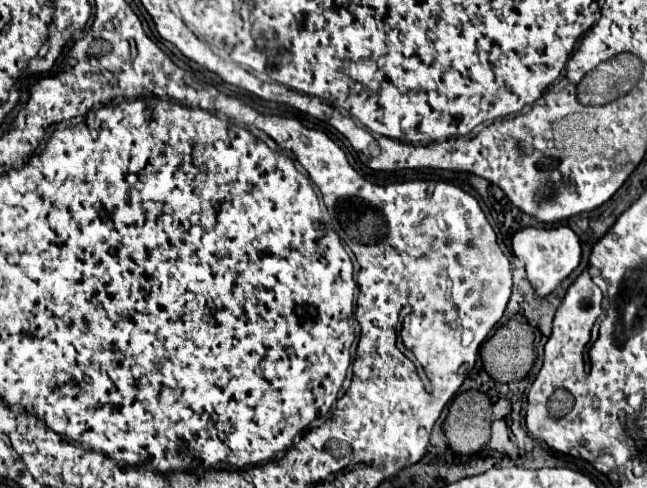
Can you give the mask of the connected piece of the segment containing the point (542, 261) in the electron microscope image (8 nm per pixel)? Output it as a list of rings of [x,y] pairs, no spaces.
[[[560,225],[556,229],[536,229],[536,227],[520,229],[512,237],[512,247],[516,257],[524,261],[526,277],[534,287],[538,299],[546,299],[580,263],[580,239],[566,225]]]

